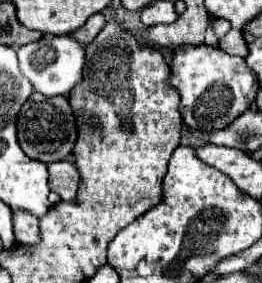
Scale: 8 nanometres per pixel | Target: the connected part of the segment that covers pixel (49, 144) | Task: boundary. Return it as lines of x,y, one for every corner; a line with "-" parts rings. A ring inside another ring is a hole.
33,93
23,109
19,111
17,117
17,137
21,149
37,161
43,163
53,163
53,161
63,161
71,155
73,143
77,139
77,129
75,129
75,119
73,111
69,107
67,97
43,97
41,93

